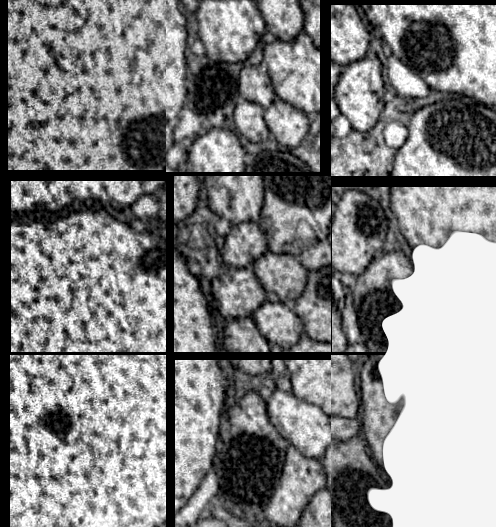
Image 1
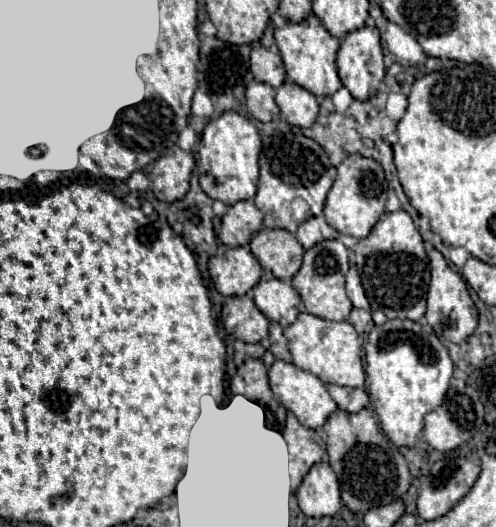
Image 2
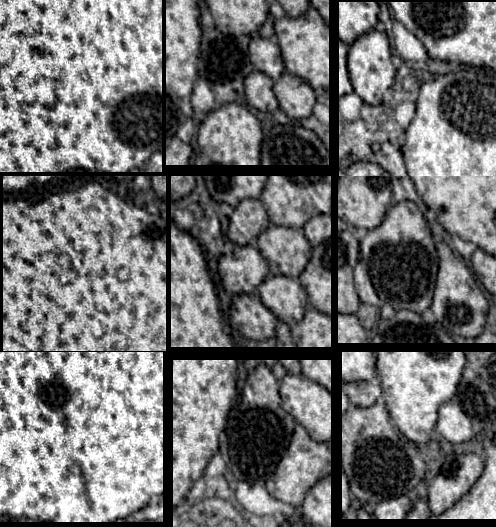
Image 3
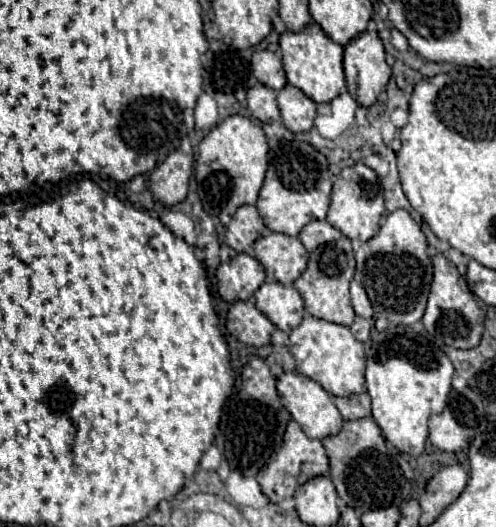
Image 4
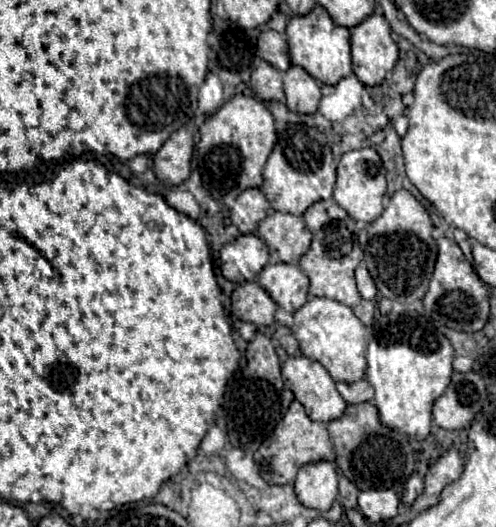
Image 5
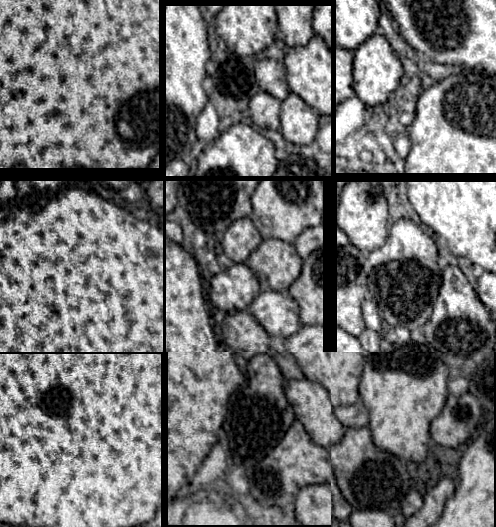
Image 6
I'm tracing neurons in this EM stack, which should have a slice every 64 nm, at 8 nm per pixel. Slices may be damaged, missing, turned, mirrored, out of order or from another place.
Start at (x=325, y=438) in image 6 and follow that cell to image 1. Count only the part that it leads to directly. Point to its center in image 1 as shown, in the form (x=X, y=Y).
(x=307, y=426)

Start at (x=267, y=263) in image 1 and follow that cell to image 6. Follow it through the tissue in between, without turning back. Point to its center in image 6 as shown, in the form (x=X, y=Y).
(x=277, y=264)

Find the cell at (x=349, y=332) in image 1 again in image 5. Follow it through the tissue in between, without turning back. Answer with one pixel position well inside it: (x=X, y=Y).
(x=367, y=289)

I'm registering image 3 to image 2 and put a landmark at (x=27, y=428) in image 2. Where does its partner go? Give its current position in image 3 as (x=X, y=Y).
(x=24, y=422)

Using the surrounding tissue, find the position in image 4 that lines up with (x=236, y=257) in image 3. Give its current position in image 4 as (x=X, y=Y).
(x=231, y=262)

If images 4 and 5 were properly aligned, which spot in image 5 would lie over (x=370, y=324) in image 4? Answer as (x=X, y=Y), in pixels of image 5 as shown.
(x=373, y=303)

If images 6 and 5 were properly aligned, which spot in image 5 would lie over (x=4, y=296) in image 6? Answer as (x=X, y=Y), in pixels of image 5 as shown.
(x=10, y=268)

